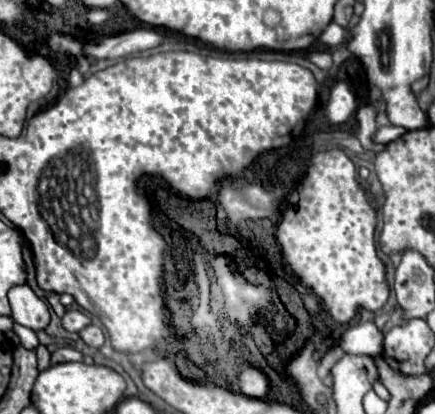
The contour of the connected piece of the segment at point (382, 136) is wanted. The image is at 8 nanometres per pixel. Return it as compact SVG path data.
M387 125L387 127L381 127L381 129L375 133L375 141L385 145L385 143L391 143L393 139L401 137L405 131L407 131L407 129L403 129L403 127L391 127L391 125Z

